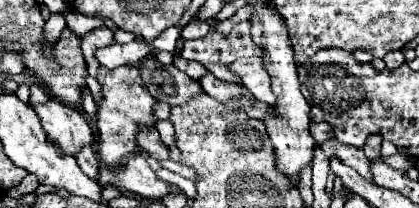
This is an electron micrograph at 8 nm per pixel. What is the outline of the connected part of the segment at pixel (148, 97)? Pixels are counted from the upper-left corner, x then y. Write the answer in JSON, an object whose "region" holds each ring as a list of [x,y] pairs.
{"region":[[[106,66],[98,68],[98,78],[104,92],[104,102],[98,106],[98,154],[100,160],[110,168],[122,168],[128,162],[128,156],[138,150],[138,130],[140,126],[156,128],[158,116],[154,106],[158,100],[148,92],[148,88],[140,82],[140,70],[134,66],[118,66],[116,70],[108,70]]]}

